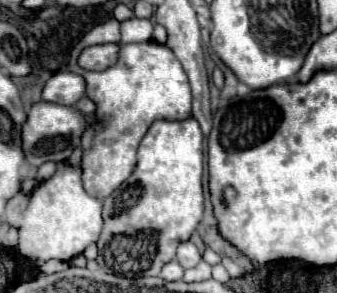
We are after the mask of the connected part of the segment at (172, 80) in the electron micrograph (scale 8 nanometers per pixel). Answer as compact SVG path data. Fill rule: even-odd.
M110 19L88 31L70 55L70 71L86 79L86 95L98 105L96 123L87 126L81 138L83 155L80 163L84 189L88 191L88 195L96 195L96 199L106 199L116 187L120 187L122 181L130 177L136 165L138 143L156 119L176 121L192 117L192 95L188 77L174 53L166 45L128 43L120 49L120 59L114 67L100 73L80 69L78 55L82 49L118 41L120 23L116 19Z

